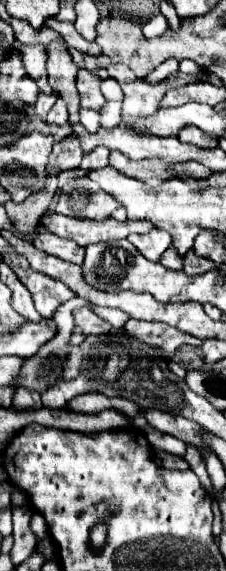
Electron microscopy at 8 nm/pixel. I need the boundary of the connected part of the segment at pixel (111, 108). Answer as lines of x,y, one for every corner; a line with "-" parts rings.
105,102
105,108
101,110
101,126
105,129
113,129
121,124
121,102

